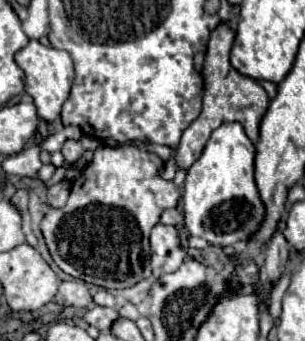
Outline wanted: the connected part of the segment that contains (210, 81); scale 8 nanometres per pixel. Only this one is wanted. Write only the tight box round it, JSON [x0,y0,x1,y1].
[176,24,270,170]

